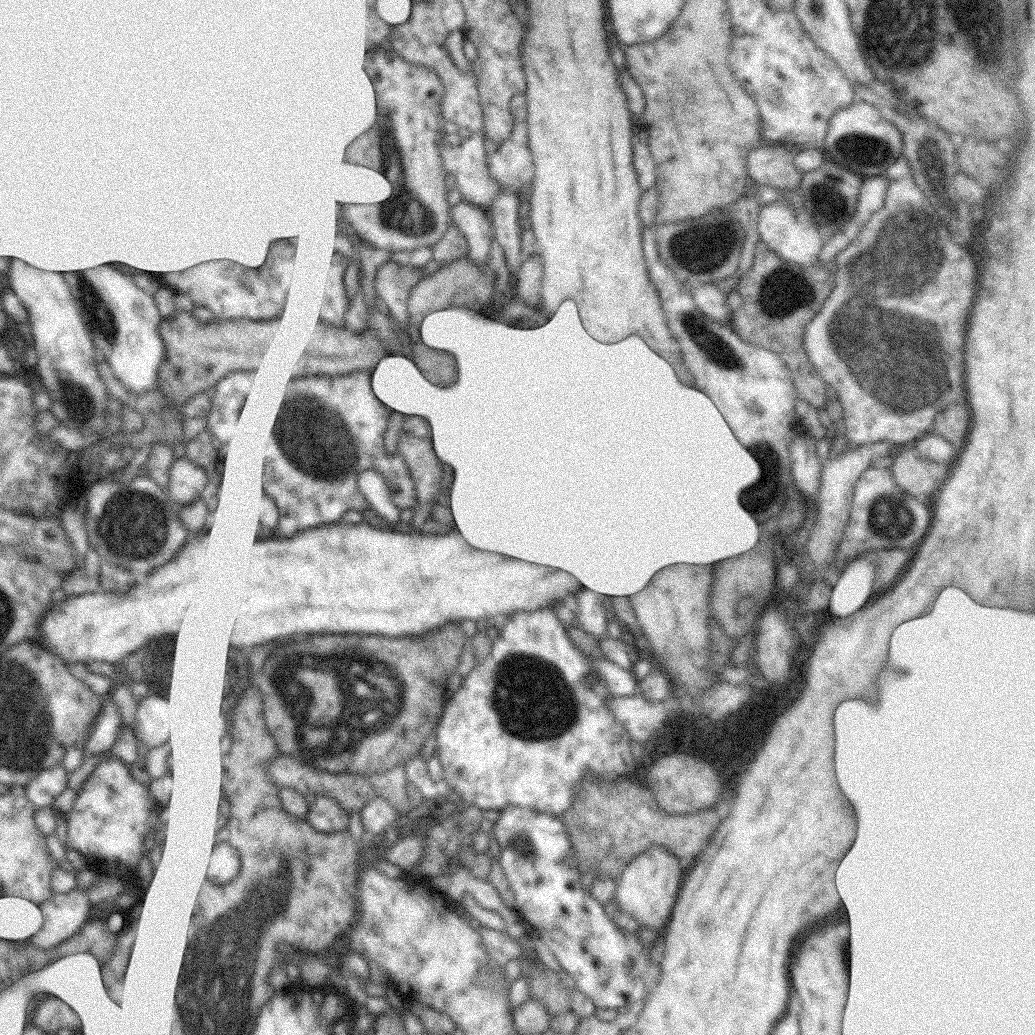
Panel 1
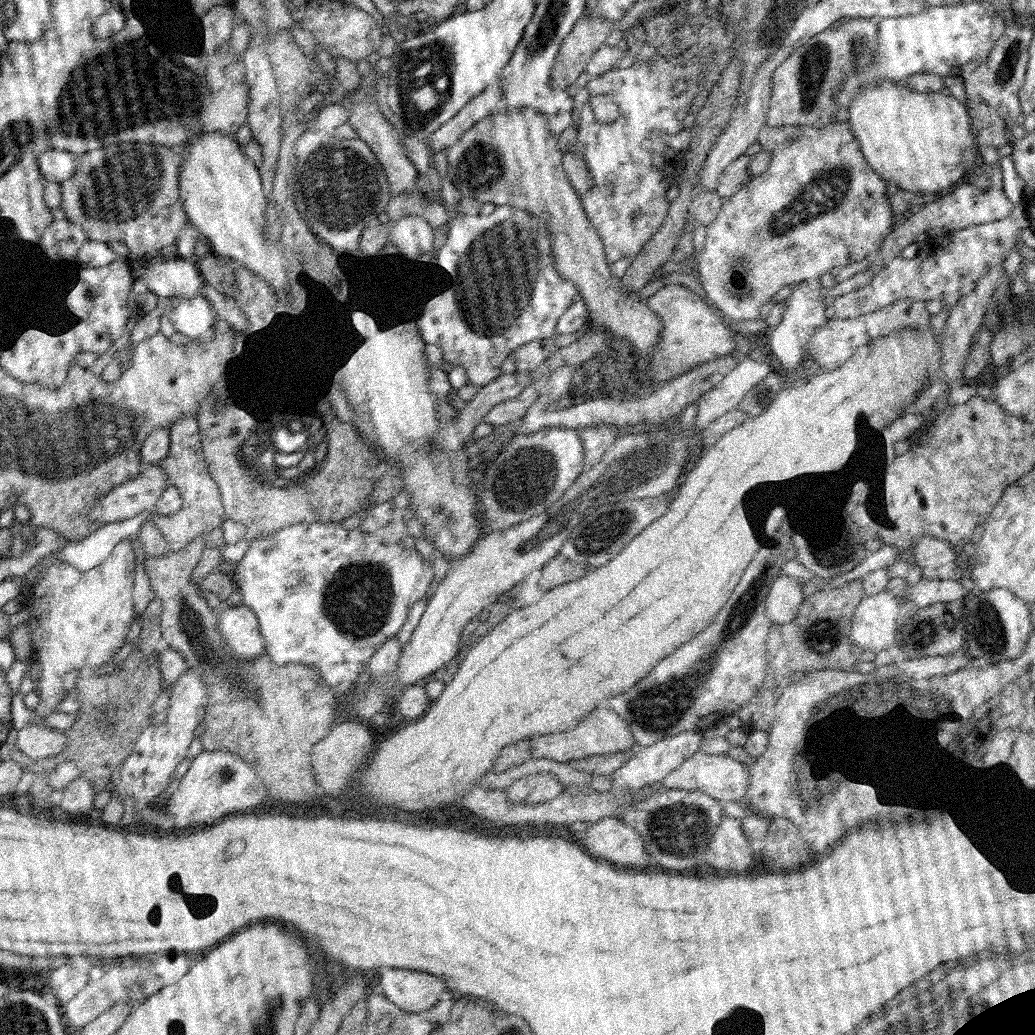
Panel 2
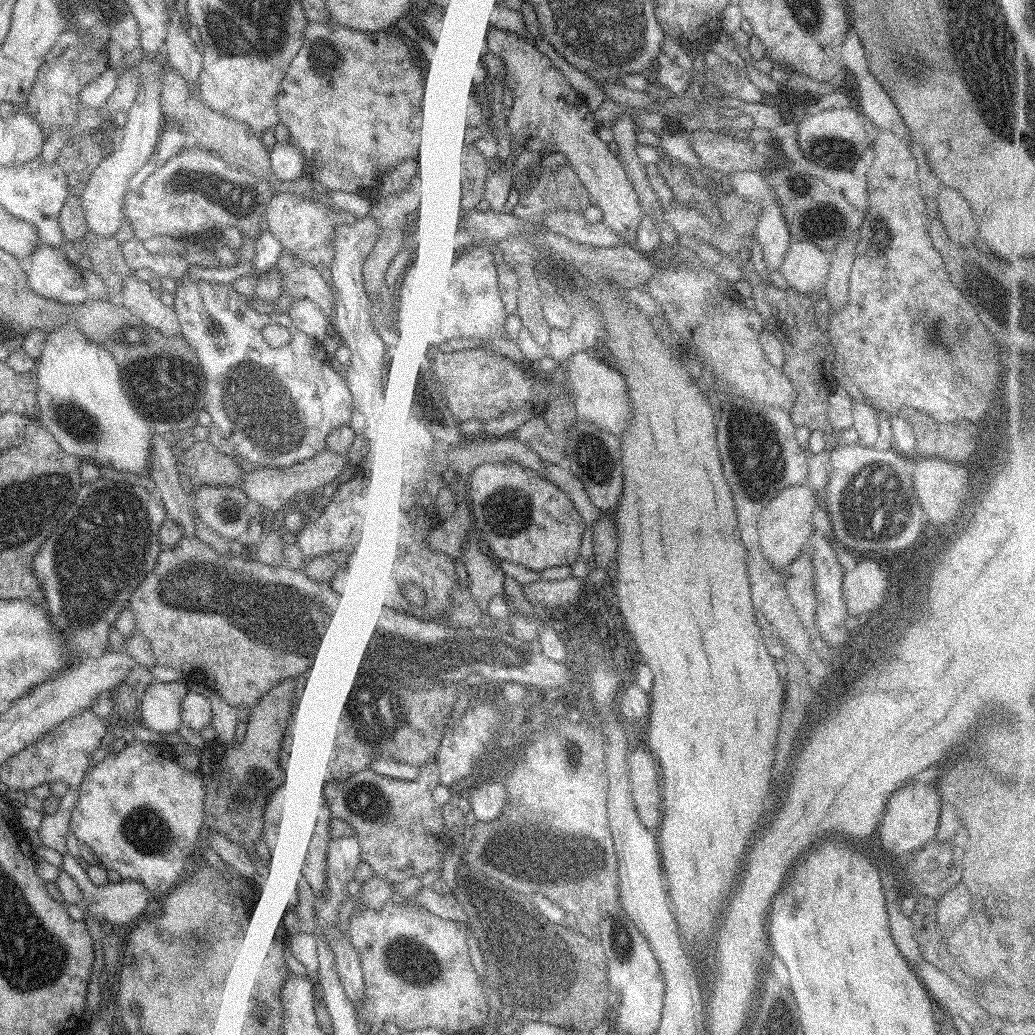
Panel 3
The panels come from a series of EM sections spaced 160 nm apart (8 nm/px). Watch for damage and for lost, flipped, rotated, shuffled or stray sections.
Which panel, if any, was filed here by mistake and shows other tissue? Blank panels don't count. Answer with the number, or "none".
none

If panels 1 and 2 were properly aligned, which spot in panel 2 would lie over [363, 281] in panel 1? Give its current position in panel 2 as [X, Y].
[657, 259]

